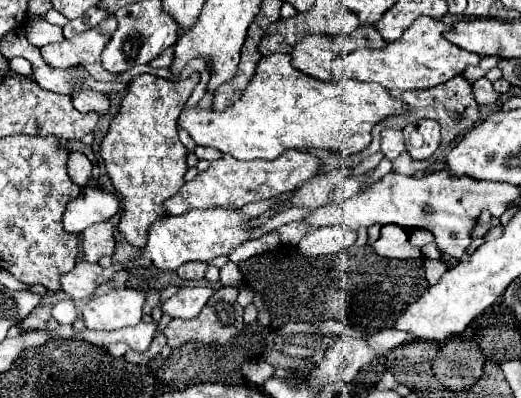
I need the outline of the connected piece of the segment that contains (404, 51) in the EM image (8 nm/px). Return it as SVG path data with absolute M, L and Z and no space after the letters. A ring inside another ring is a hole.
M420 16L408 26L400 40L388 42L384 50L368 50L360 48L352 54L340 56L338 64L332 70L334 80L354 78L360 82L376 82L390 92L406 92L406 90L426 90L438 84L448 82L450 78L464 72L468 64L478 64L478 54L472 54L444 38L444 32L450 26L442 20L434 20L428 16Z

